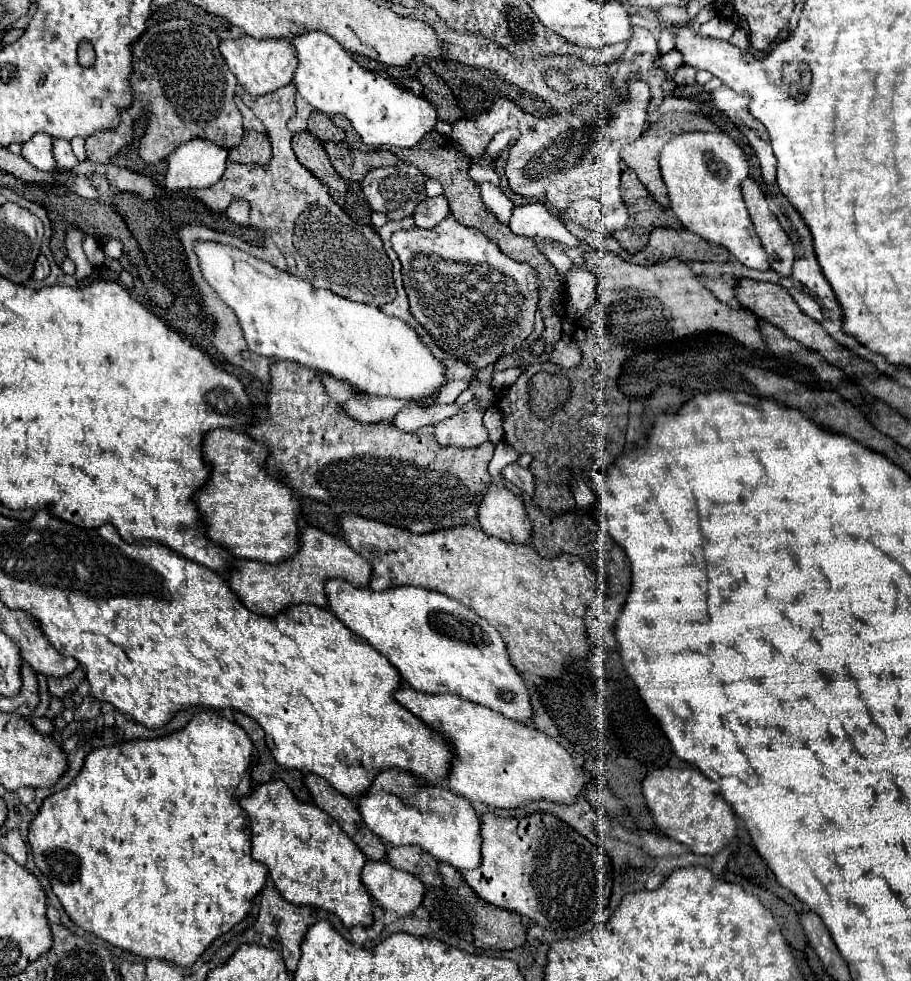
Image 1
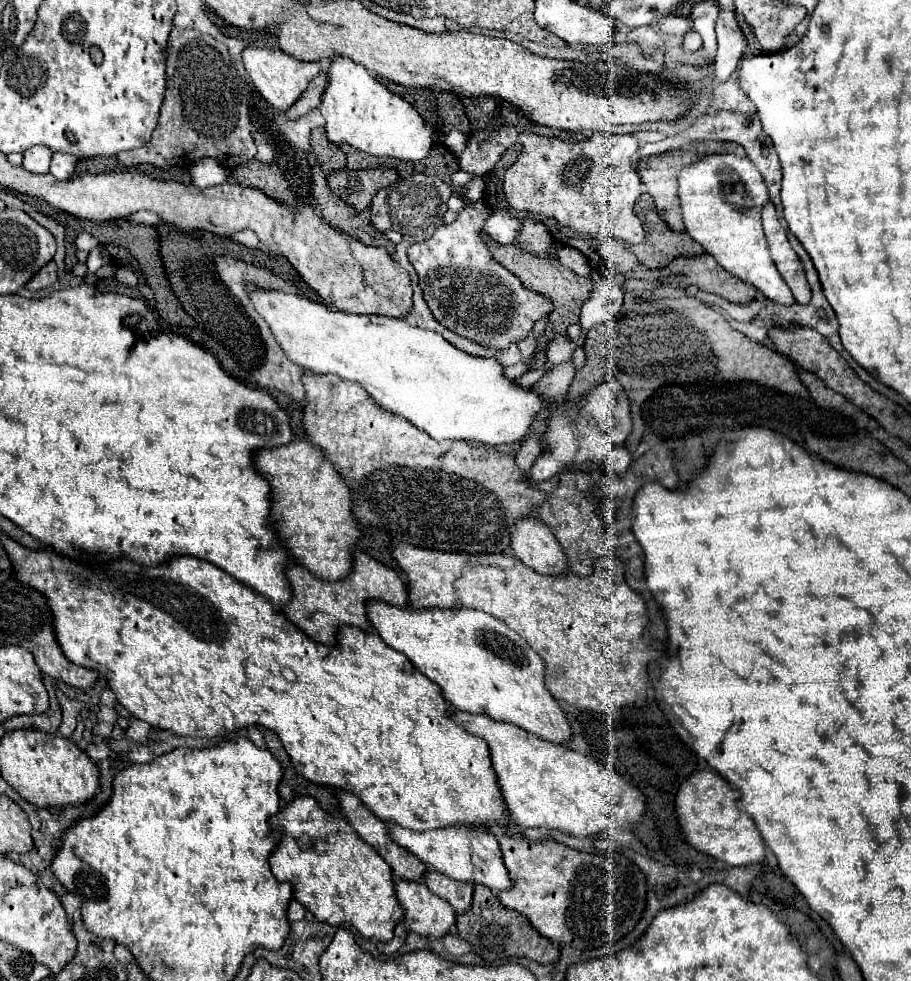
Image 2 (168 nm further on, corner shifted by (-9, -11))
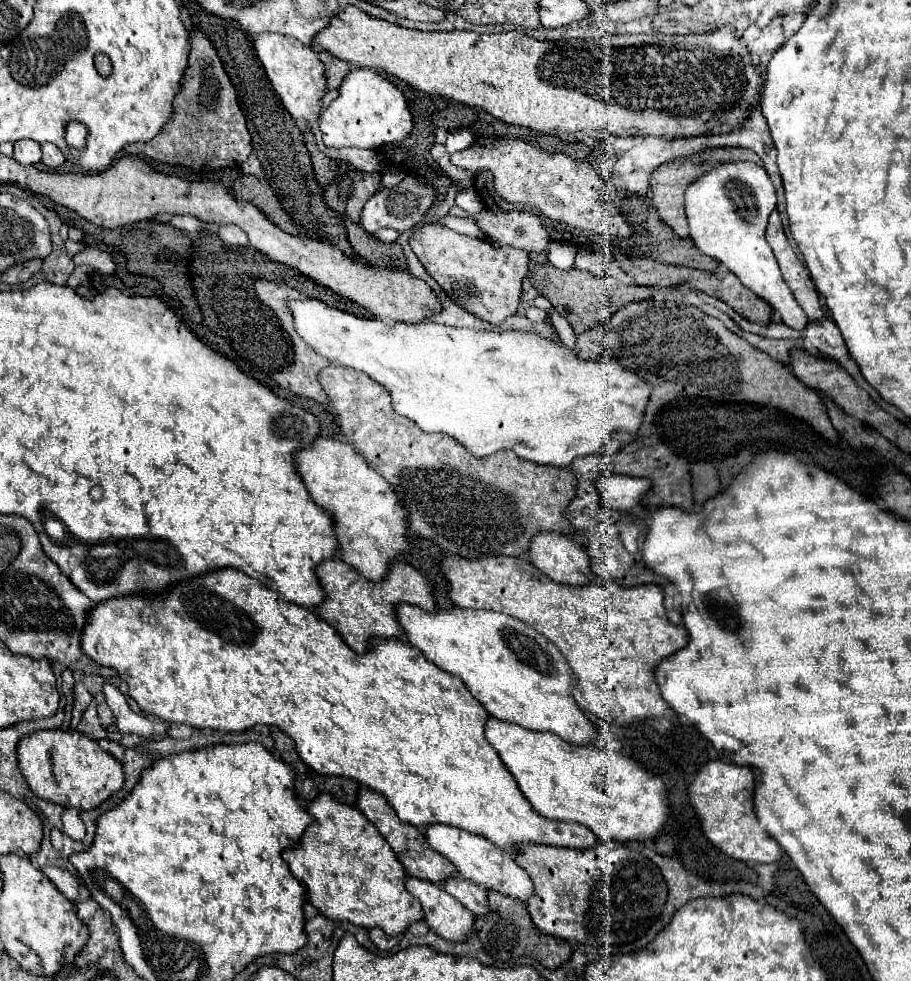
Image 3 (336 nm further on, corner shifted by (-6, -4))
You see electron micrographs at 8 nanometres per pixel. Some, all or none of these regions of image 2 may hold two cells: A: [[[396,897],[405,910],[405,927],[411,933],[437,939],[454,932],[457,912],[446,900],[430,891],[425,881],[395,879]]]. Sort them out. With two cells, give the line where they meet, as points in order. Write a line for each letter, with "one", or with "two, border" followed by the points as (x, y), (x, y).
A: one

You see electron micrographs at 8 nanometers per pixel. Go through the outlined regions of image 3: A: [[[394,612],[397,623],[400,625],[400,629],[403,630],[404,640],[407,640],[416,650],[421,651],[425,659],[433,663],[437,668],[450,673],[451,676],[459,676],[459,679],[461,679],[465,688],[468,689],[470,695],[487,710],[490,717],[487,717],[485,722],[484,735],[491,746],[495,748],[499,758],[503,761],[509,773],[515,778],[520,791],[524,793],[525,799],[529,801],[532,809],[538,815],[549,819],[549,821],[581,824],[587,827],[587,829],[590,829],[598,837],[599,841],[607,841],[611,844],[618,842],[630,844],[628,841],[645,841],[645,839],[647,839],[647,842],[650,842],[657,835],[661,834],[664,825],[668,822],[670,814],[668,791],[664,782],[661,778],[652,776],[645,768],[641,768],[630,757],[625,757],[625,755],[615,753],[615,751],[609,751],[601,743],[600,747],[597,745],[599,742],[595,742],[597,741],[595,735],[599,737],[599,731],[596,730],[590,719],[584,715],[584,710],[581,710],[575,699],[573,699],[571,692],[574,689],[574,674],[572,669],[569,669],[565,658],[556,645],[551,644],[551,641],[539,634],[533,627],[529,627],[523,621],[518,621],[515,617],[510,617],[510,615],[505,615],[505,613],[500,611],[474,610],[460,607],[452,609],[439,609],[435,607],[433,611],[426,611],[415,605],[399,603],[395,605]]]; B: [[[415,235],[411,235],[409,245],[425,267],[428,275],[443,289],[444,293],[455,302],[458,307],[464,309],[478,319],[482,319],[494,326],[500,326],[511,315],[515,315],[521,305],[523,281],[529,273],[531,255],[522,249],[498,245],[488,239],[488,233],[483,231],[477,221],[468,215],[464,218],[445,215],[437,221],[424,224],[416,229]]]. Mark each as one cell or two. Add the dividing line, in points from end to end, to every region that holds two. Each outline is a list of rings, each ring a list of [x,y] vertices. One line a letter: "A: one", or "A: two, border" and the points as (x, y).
A: two, border (490, 716), (520, 724), (531, 730), (548, 730), (575, 744), (595, 742)
B: two, border (437, 220), (439, 223), (461, 234), (487, 239)

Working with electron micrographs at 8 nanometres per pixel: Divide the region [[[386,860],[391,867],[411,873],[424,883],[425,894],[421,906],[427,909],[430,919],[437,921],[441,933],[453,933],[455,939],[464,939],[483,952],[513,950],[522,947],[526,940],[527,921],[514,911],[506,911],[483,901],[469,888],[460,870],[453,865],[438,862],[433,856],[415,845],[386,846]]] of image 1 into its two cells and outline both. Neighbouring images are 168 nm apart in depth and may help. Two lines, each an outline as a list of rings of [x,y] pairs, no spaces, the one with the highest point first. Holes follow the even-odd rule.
[[[415,845],[386,846],[386,860],[391,867],[411,873],[424,886],[441,886],[438,860]]]
[[[438,862],[438,871],[441,874],[441,886],[428,886],[421,906],[427,909],[430,919],[437,921],[441,933],[453,933],[455,939],[464,939],[483,952],[488,950],[513,950],[522,947],[526,940],[527,921],[514,911],[506,911],[483,901],[473,889],[469,888],[463,879],[460,870],[453,865]]]

